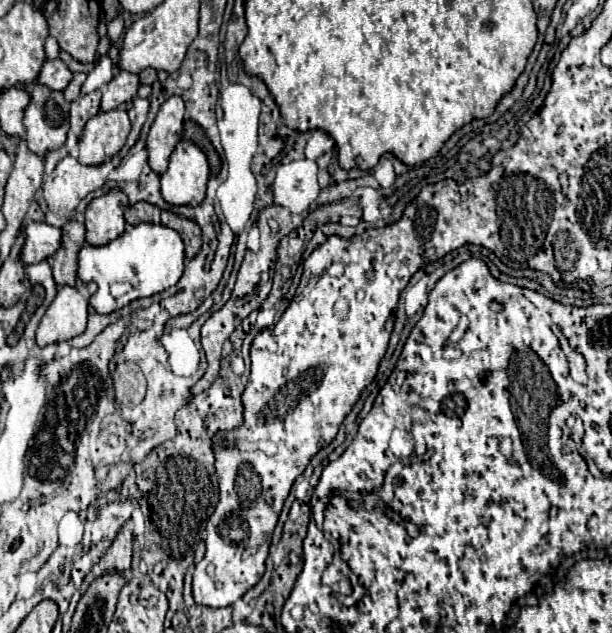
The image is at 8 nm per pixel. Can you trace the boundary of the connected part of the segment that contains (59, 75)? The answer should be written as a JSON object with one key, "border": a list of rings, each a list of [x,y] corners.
{"border":[[[56,58],[56,60],[46,60],[40,76],[34,82],[27,84],[24,89],[30,93],[36,84],[44,84],[52,90],[64,90],[70,80],[72,80],[72,72],[60,58]]]}

